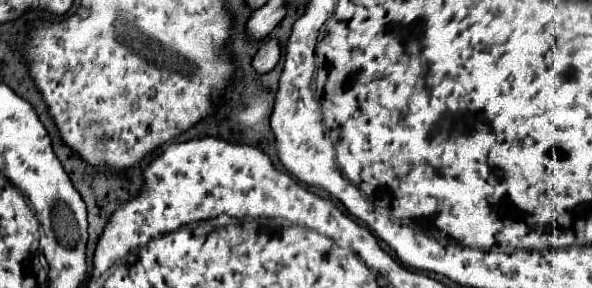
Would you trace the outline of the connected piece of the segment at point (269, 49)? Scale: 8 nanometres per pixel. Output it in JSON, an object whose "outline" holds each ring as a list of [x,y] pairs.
{"outline":[[[271,38],[269,42],[261,44],[261,48],[257,50],[255,54],[255,60],[253,60],[253,66],[257,72],[265,74],[269,70],[273,70],[273,66],[279,62],[281,58],[281,48],[279,48],[279,40],[277,38]]]}

